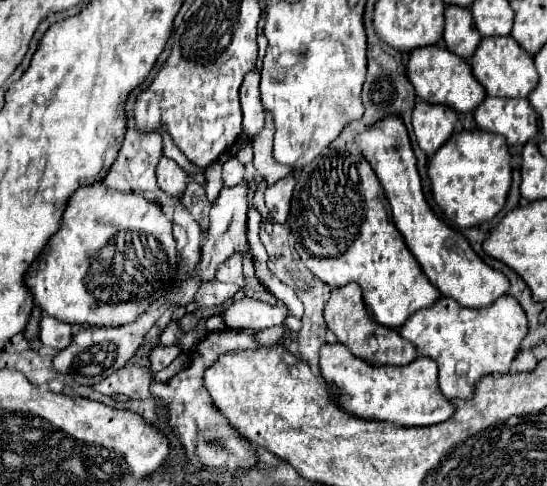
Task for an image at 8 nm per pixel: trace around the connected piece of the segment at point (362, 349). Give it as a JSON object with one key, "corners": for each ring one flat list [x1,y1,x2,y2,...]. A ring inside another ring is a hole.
{"corners":[[349,283,345,287,337,287,331,291,331,297,323,309,323,319,327,323,327,329,335,333,339,343,347,345,353,355,361,357,371,365,409,365,417,357,417,349,413,343,405,341,395,329,377,325,367,315,361,297,361,287,357,283]]}

